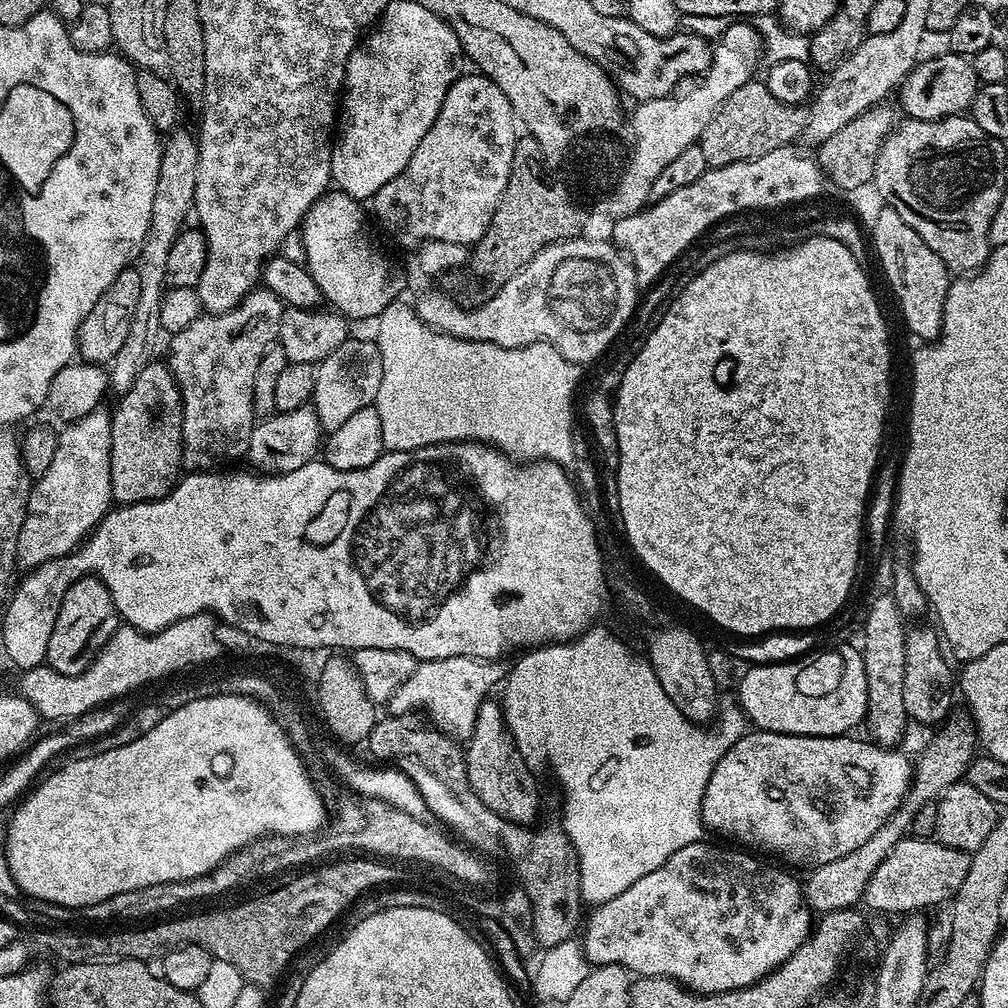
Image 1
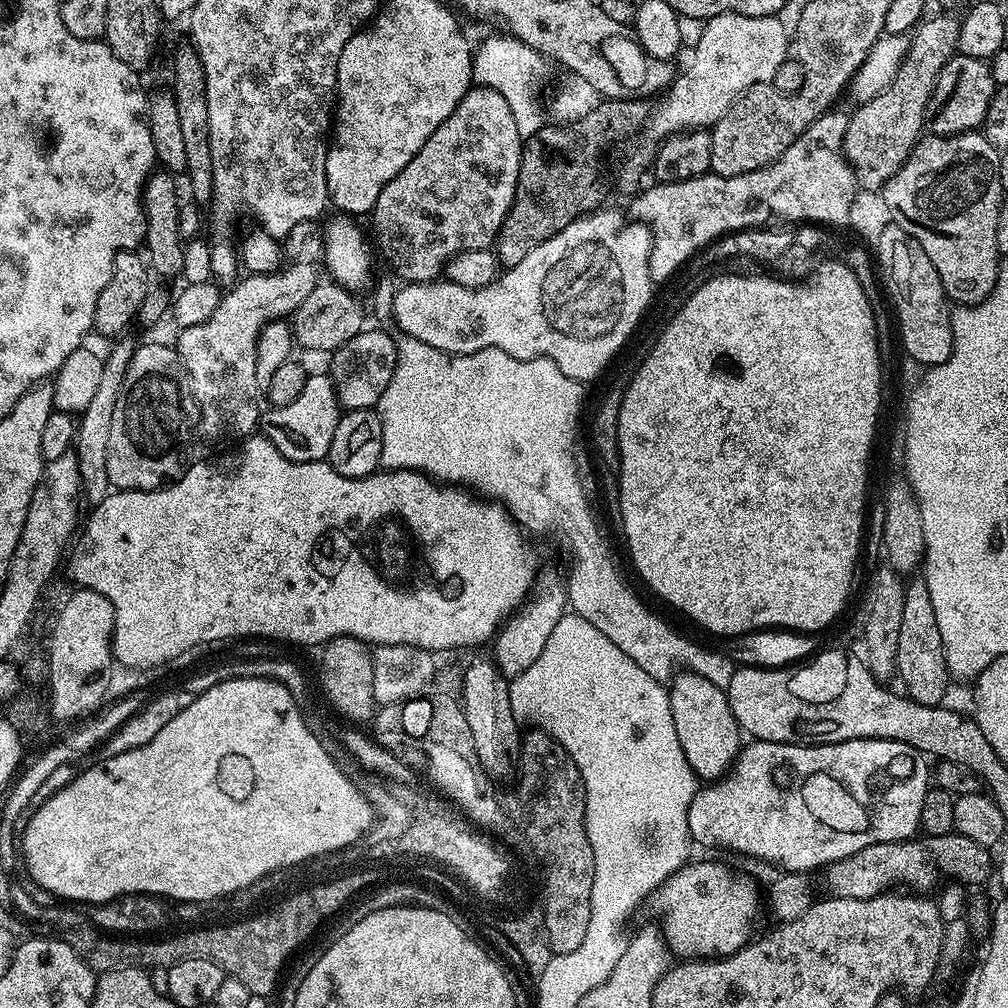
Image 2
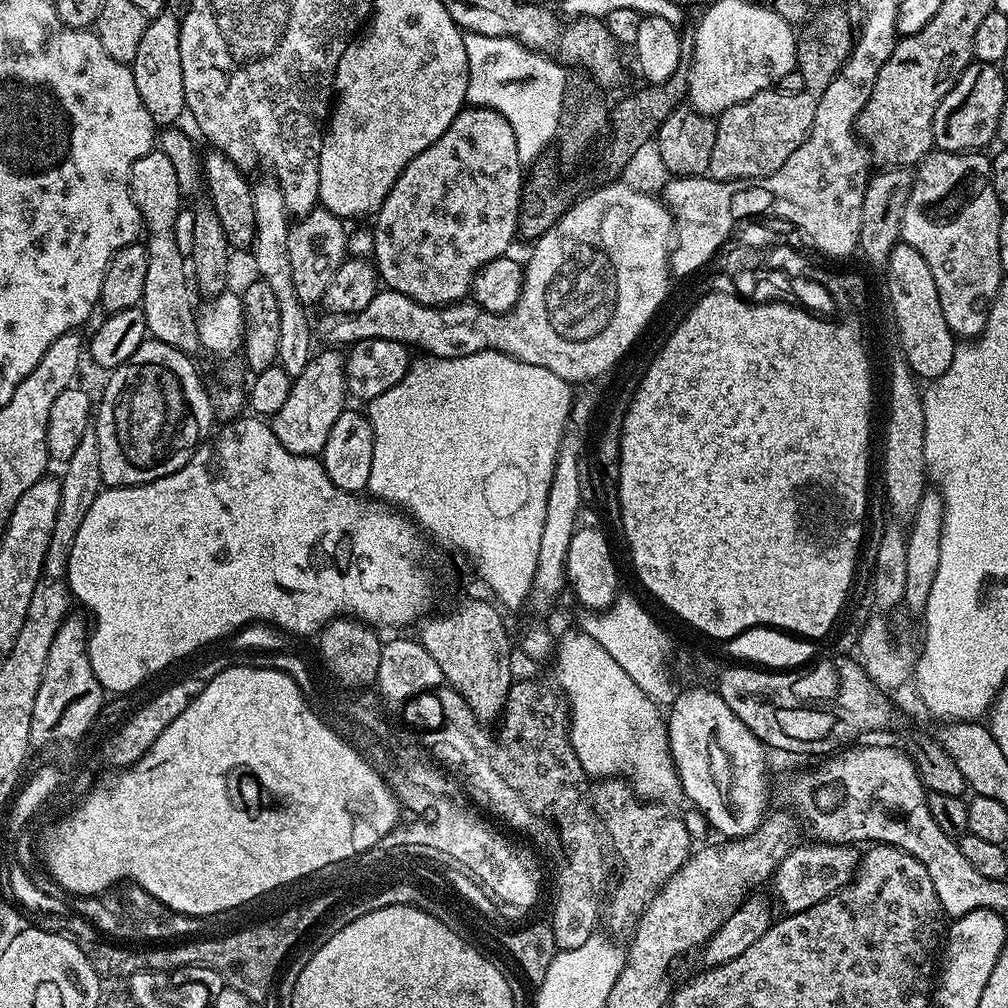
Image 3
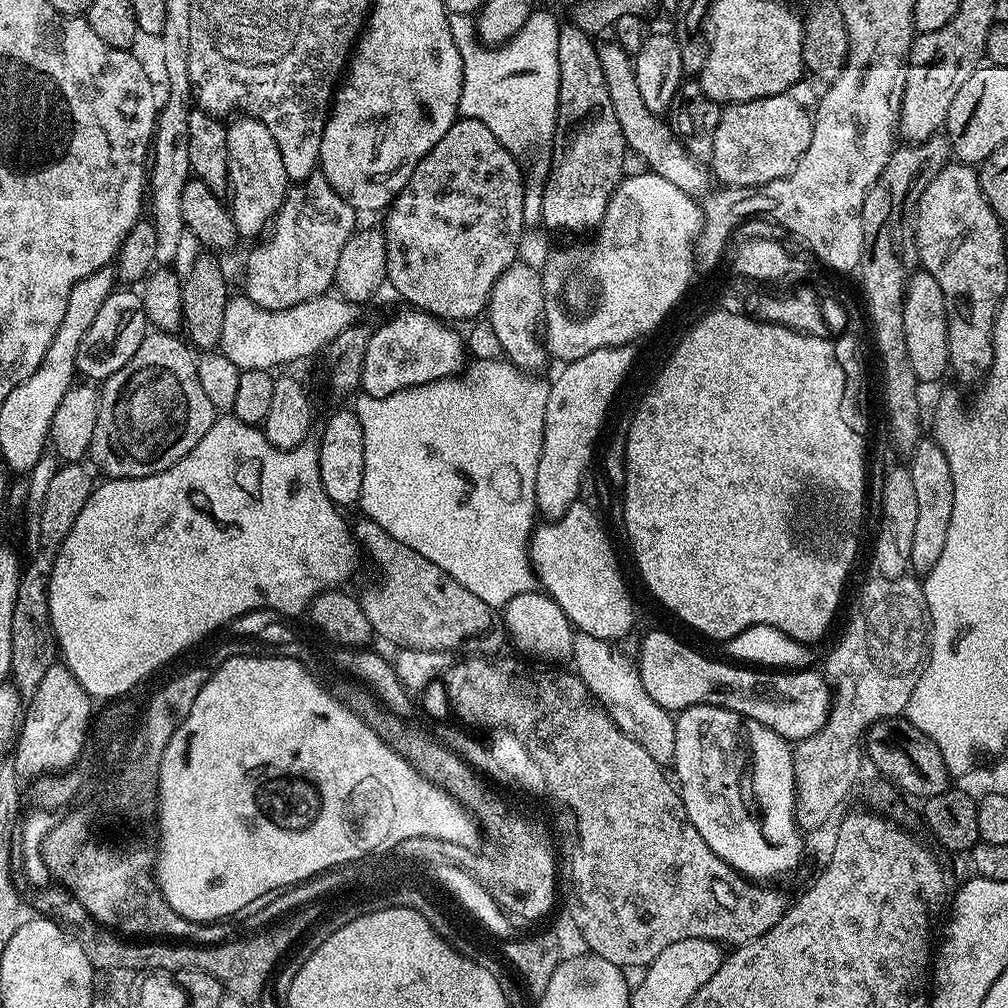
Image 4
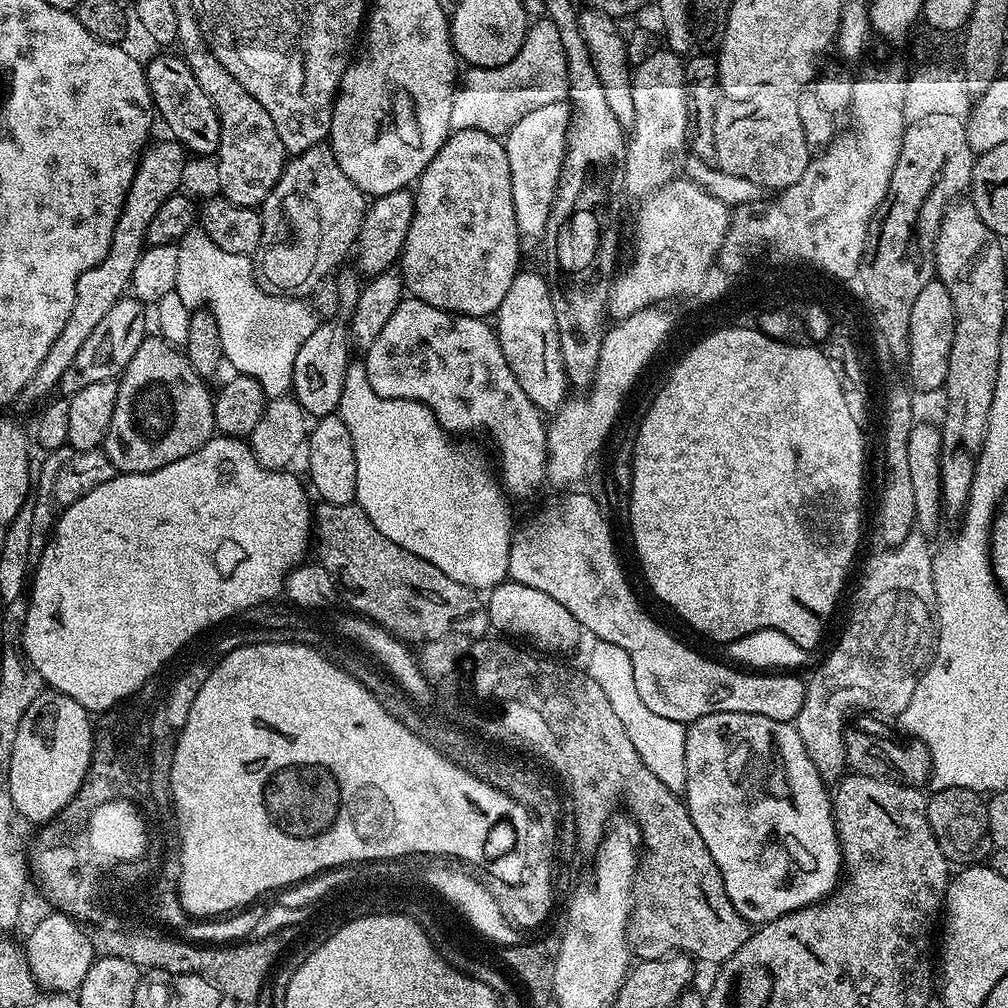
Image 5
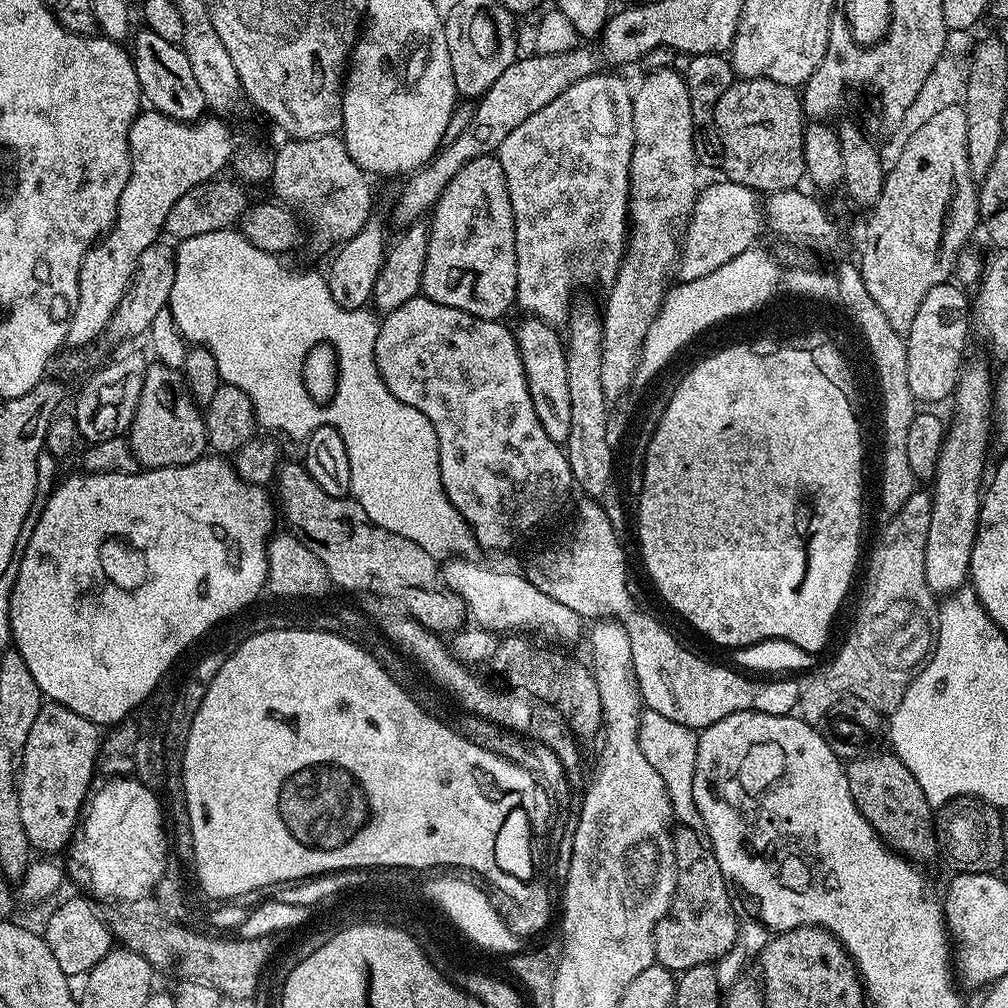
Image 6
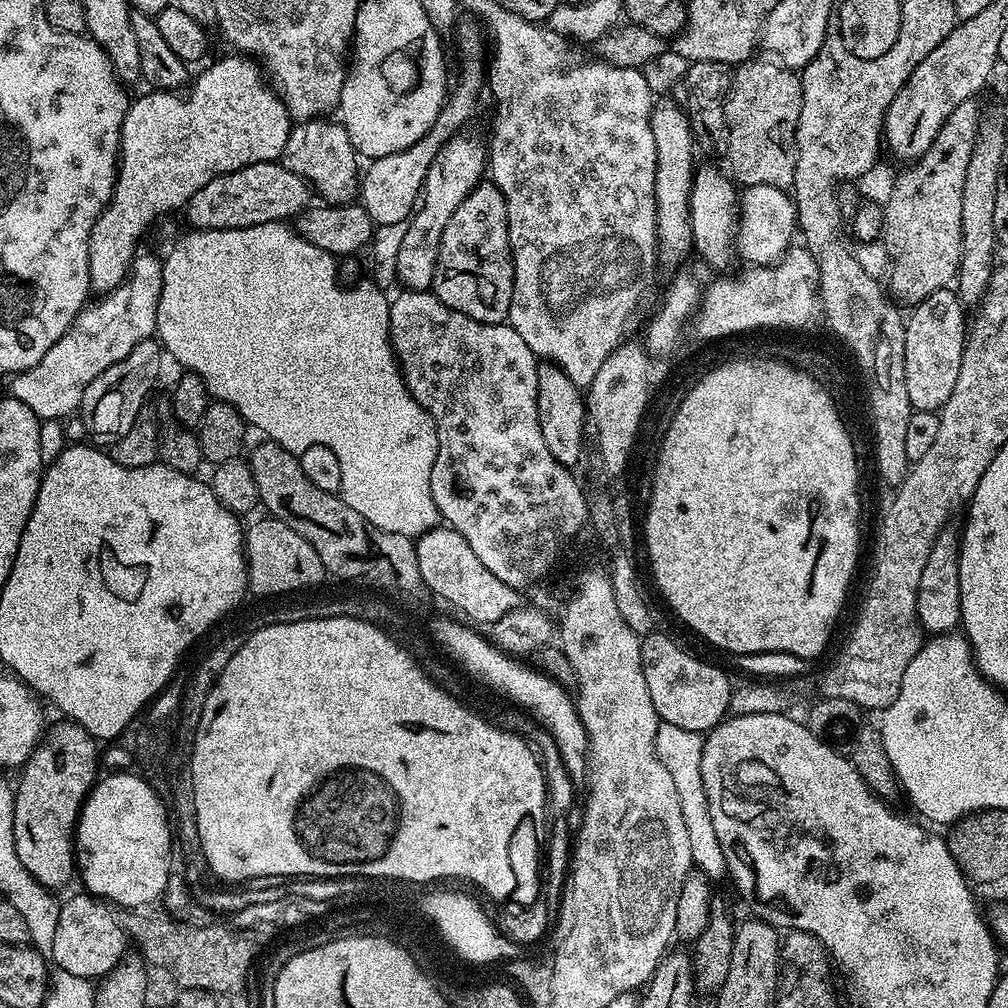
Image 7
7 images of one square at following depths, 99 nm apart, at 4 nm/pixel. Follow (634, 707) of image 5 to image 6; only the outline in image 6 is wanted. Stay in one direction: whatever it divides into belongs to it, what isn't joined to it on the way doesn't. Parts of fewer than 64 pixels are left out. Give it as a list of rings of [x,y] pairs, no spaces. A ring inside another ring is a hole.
[[[645,709],[641,713],[639,724],[639,746],[650,766],[661,775],[671,800],[673,817],[679,825],[701,829],[701,815],[694,806],[693,778],[697,762],[697,738],[699,733],[681,723],[673,722],[656,711]]]

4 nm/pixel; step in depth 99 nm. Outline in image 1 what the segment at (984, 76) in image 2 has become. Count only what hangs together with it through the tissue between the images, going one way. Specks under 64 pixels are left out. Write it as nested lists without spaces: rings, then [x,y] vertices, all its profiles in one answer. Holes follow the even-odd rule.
[[[944,50],[941,56],[933,60],[921,59],[905,78],[898,89],[900,104],[904,107],[904,116],[910,120],[941,120],[944,116],[959,116],[967,113],[972,107],[978,81],[974,66],[967,56]]]

